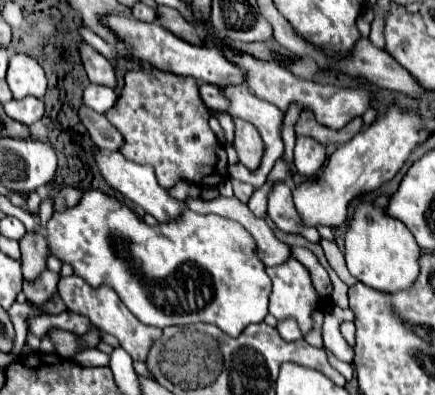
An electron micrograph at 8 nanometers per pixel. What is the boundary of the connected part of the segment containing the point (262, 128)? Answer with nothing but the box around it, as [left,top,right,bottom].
[223,84,285,188]

